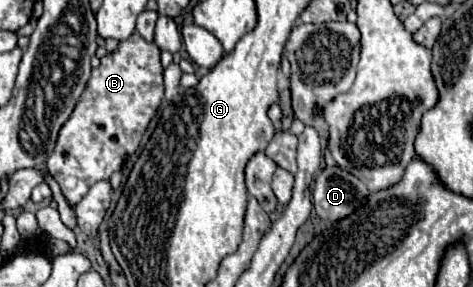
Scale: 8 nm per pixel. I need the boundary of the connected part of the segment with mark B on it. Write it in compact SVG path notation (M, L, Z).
M133 33L129 39L119 41L117 51L101 57L101 65L91 71L91 79L71 117L61 127L55 149L47 159L47 171L61 185L71 207L87 195L93 183L121 171L127 157L139 147L163 99L163 65L159 55L161 51L155 43L147 43L139 33Z

